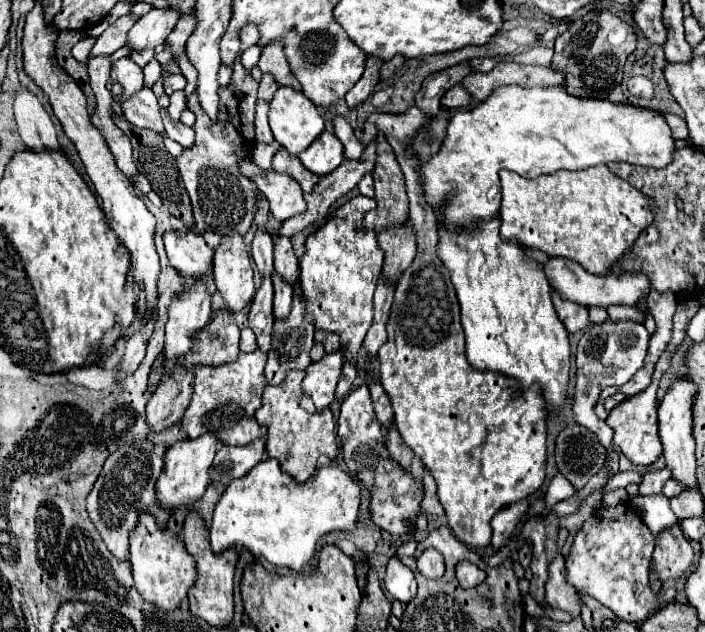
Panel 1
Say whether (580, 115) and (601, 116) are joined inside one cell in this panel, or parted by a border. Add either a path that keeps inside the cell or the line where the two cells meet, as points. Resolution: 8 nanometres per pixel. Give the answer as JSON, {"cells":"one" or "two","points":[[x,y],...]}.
{"cells":"one","points":[[590,115]]}

